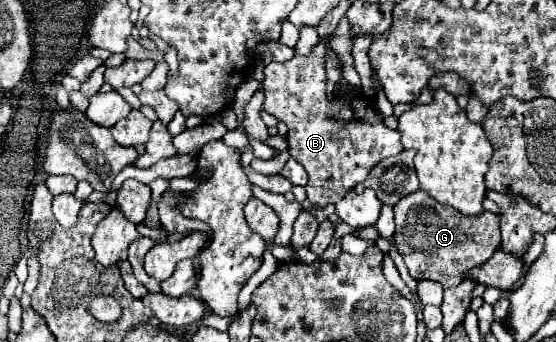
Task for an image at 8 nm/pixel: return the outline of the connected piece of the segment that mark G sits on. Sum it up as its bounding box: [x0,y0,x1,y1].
[393,189,501,287]

